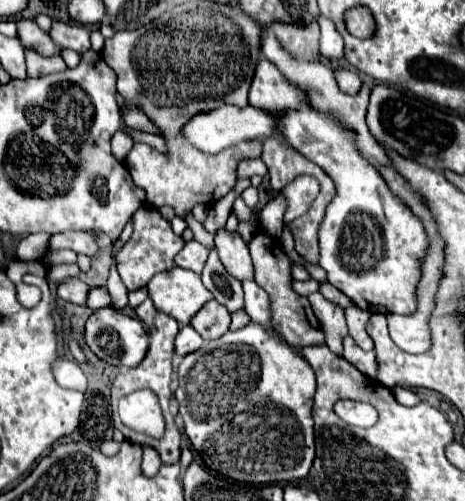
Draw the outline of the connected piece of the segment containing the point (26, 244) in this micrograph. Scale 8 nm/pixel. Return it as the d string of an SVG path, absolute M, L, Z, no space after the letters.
M41 232L41 234L31 234L31 236L23 238L23 240L19 242L19 246L17 246L17 258L19 258L21 262L37 260L39 254L47 248L49 238L51 238L51 234L45 234L45 232Z

